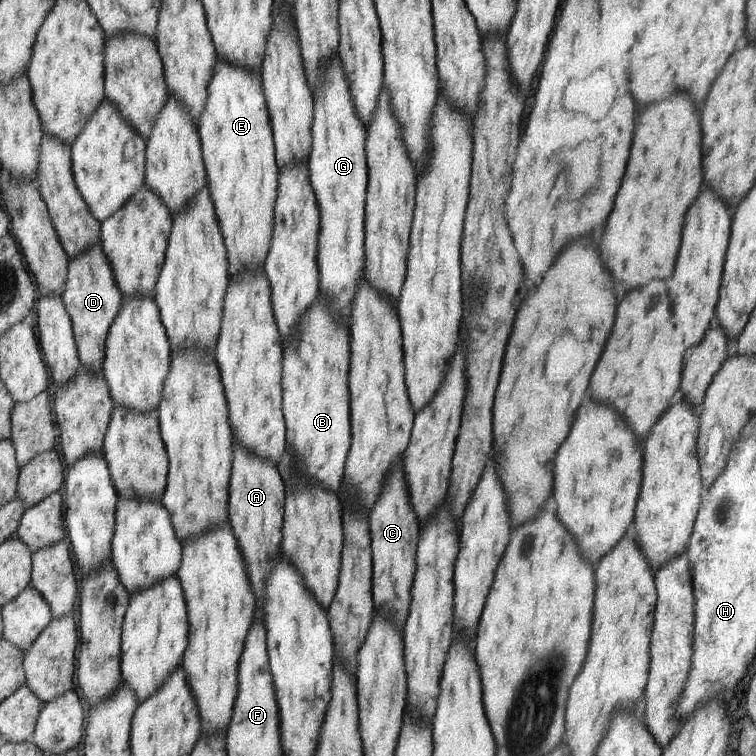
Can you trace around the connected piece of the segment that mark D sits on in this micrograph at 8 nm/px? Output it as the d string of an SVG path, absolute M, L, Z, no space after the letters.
M102 243L91 247L77 259L70 259L69 262L68 281L62 298L72 318L82 366L93 373L102 374L106 357L105 343L112 324L124 305L125 296L117 286L116 276Z

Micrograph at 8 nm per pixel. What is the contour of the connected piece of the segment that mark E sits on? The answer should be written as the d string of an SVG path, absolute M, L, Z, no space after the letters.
M219 58L208 91L199 132L208 187L228 248L231 282L246 271L259 271L266 265L276 225L280 168L261 75Z

